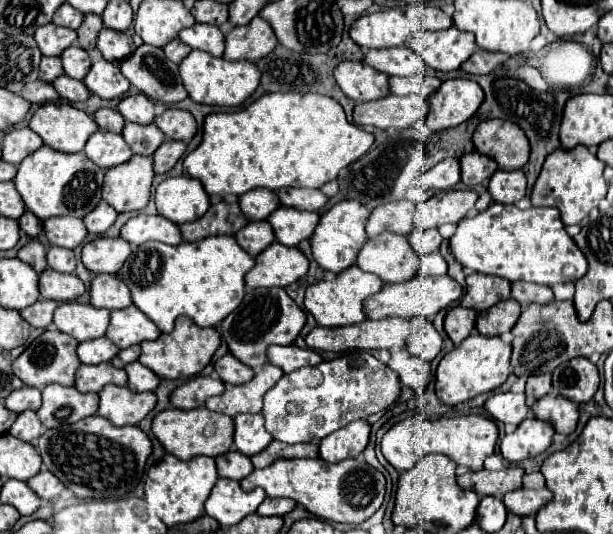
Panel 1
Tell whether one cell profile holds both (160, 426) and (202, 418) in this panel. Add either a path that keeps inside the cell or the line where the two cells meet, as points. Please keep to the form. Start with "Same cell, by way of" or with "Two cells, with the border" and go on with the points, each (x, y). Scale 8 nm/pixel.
Same cell, by way of (172, 425), (186, 433)

